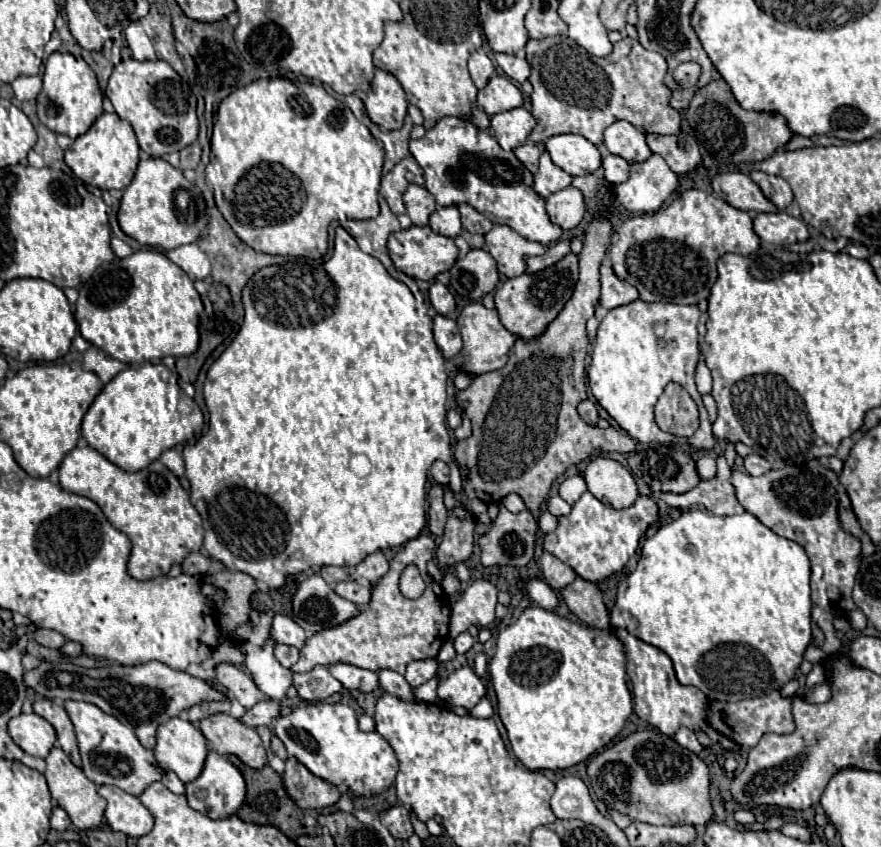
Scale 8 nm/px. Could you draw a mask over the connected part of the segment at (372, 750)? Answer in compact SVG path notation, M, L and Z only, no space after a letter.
M313 703L295 707L289 715L279 717L271 733L287 745L287 753L297 757L313 775L341 785L345 783L353 795L383 793L397 775L397 757L389 743L377 733L357 729L357 715L347 705Z

